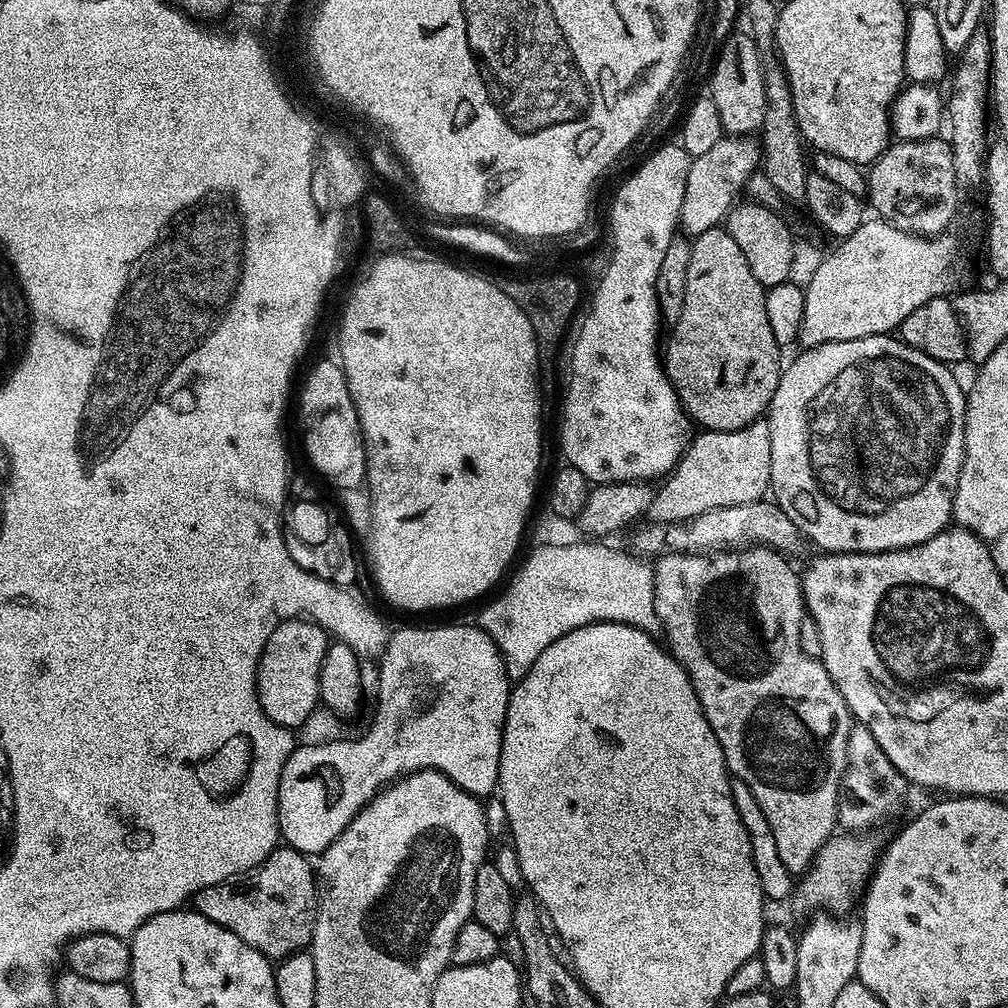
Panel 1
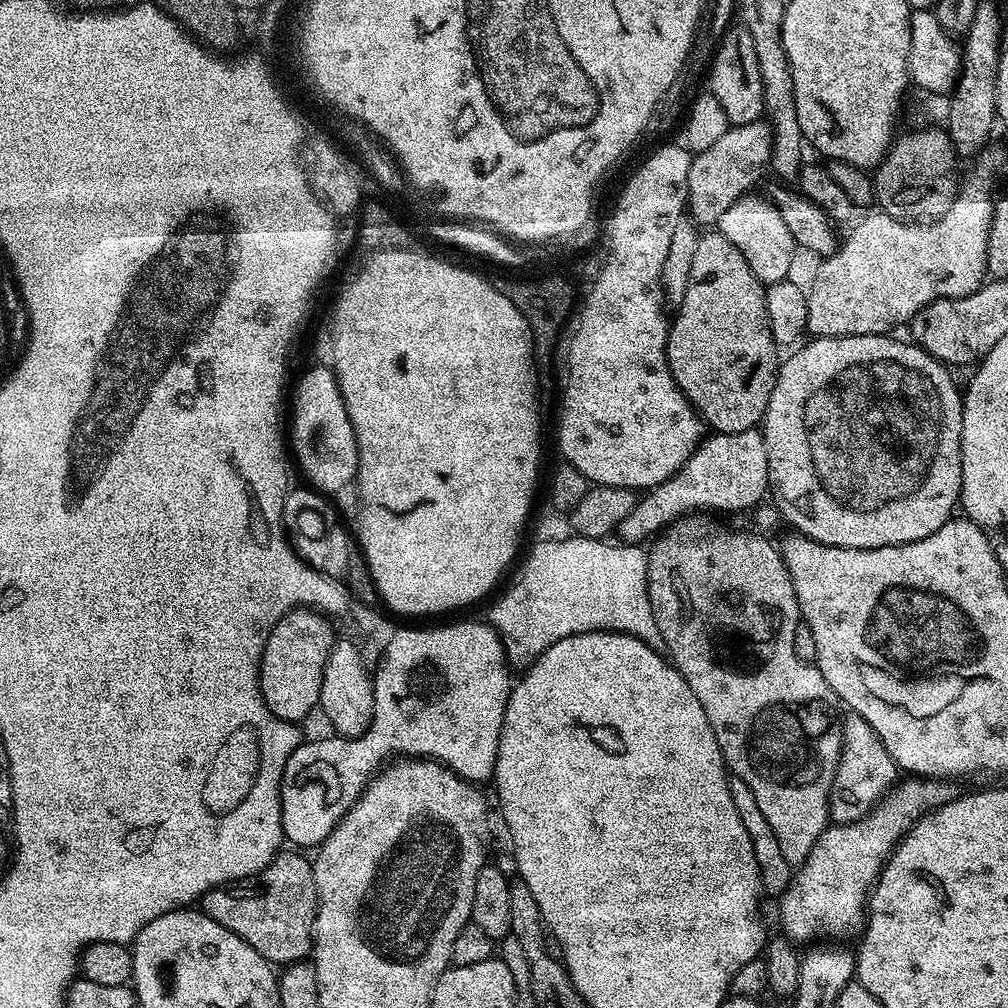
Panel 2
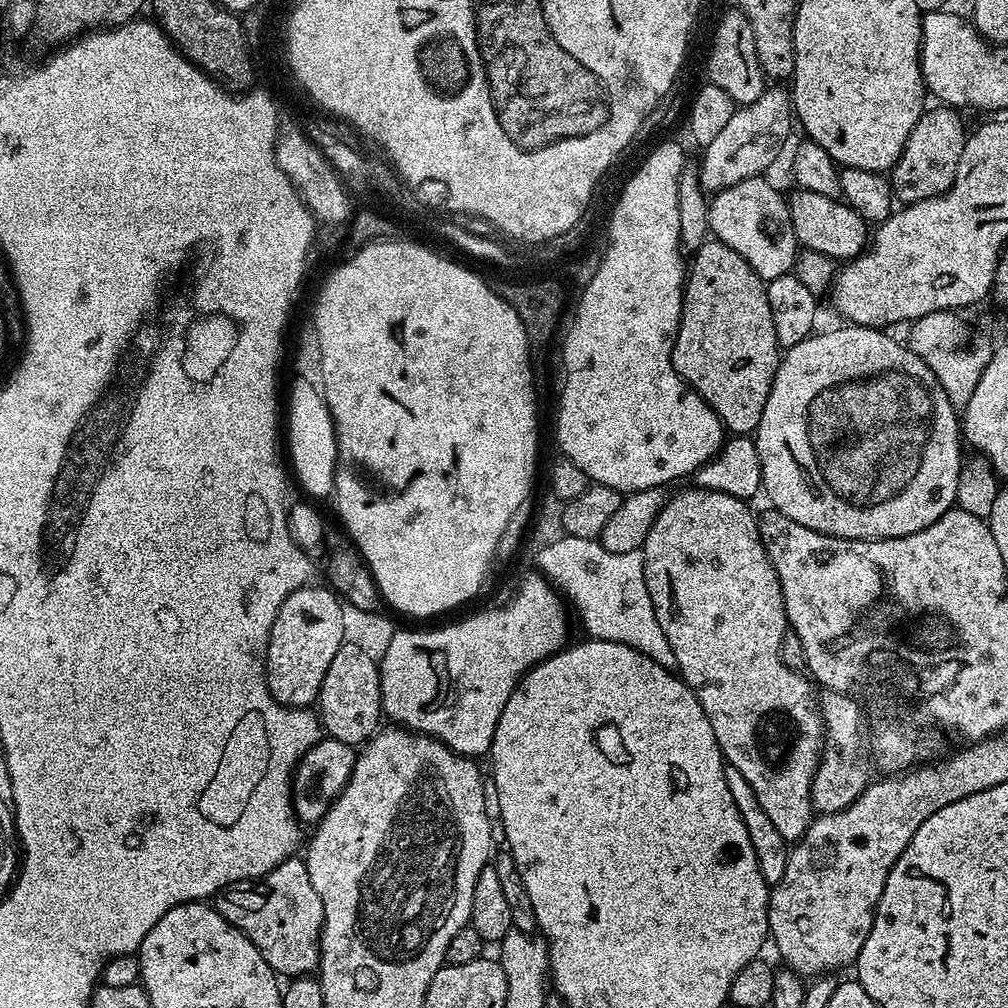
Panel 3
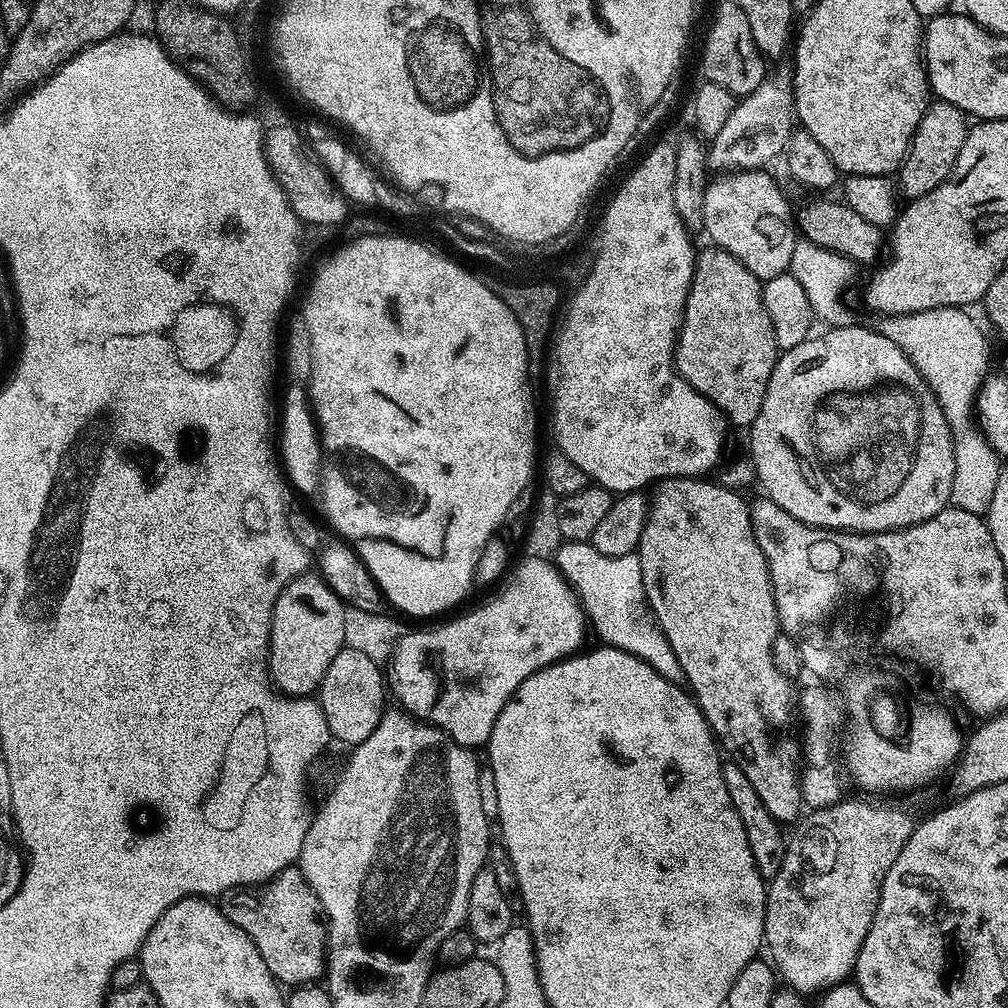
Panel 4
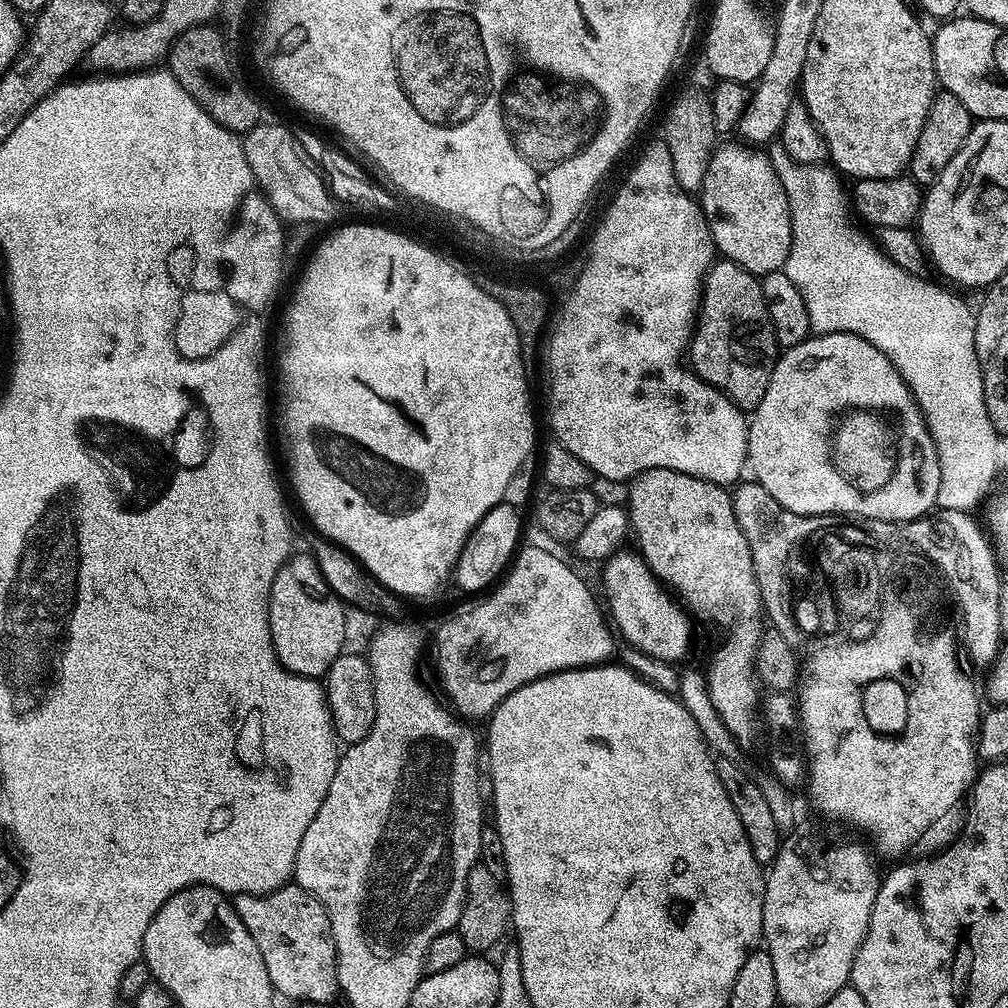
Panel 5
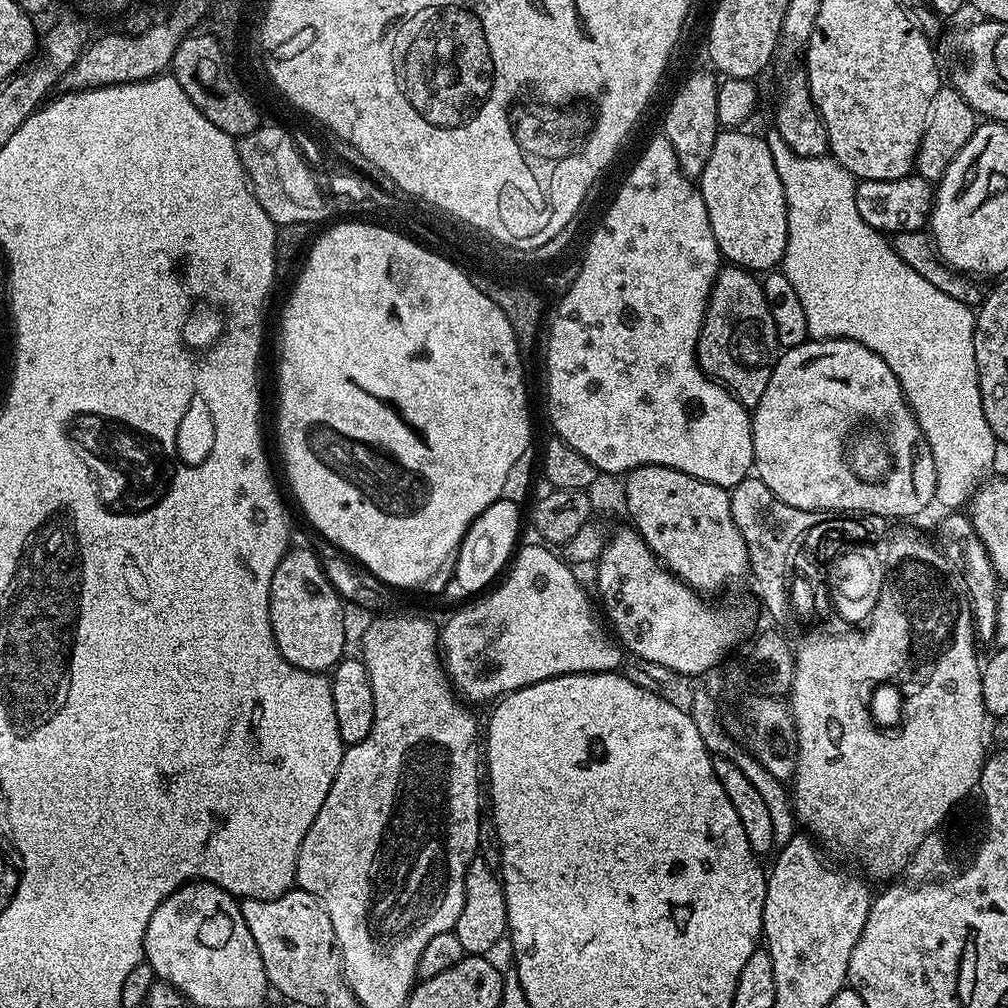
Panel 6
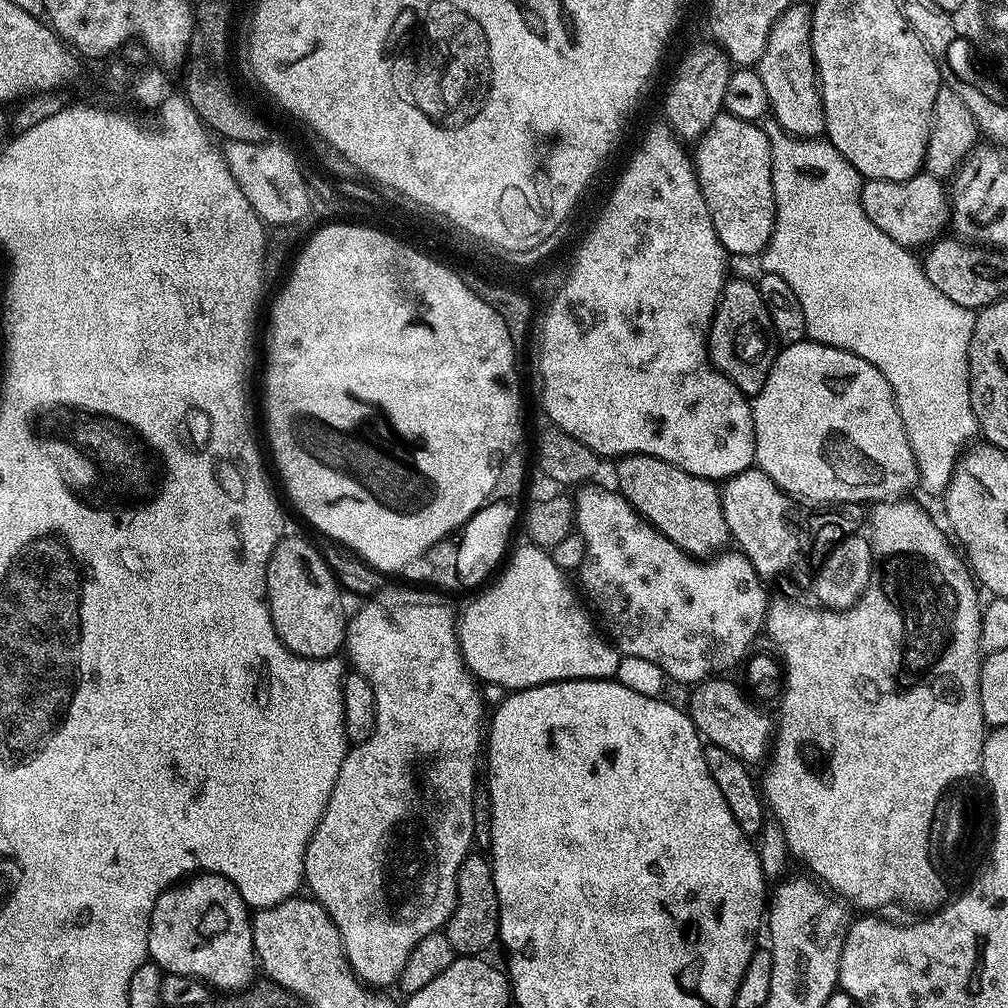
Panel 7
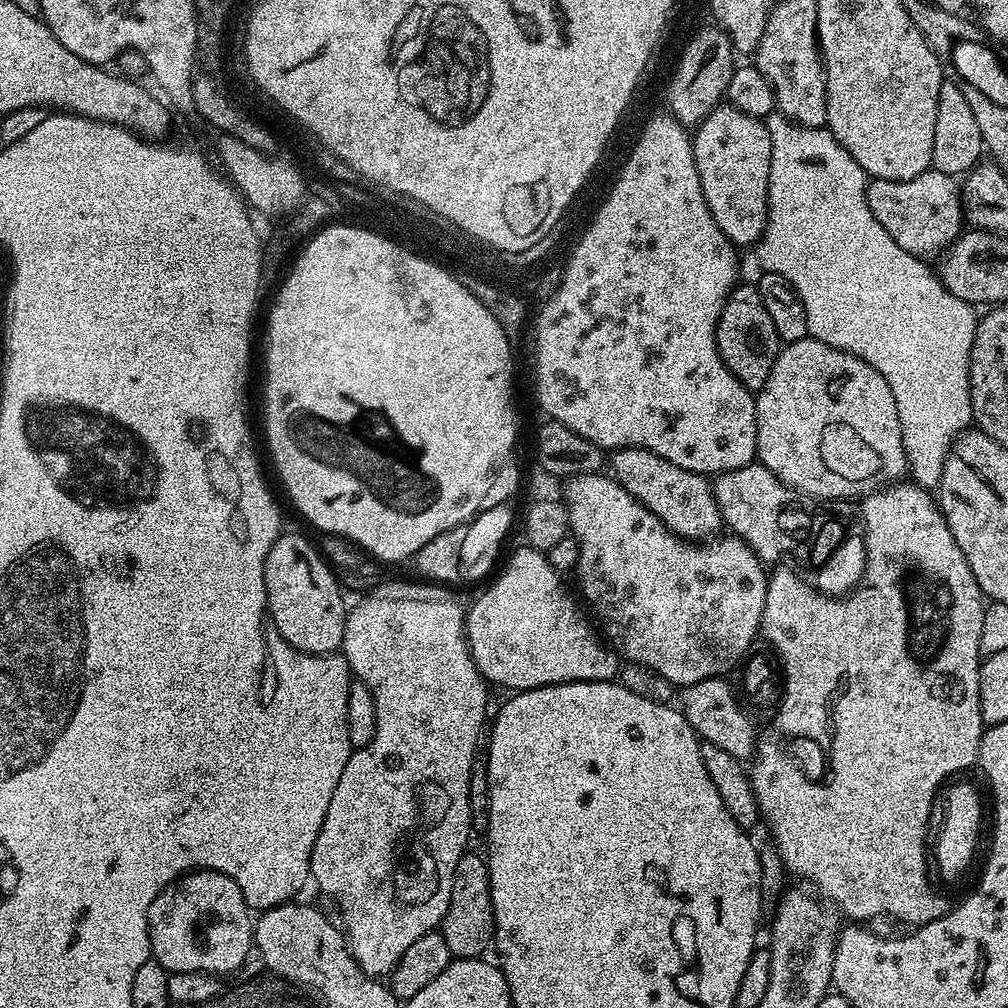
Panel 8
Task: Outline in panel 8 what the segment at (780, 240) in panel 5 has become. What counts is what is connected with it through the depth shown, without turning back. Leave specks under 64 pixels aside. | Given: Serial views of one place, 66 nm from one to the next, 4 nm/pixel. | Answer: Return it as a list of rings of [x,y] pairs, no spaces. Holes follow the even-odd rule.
[[[721,102],[701,124],[695,125],[691,142],[702,194],[718,230],[734,246],[755,245],[768,221],[770,134],[767,123]]]

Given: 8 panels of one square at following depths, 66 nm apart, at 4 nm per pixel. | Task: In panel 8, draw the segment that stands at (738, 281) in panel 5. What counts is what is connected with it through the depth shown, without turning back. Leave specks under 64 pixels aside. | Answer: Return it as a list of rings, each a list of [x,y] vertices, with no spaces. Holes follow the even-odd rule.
[[[744,282],[737,283],[728,293],[722,306],[722,314],[716,323],[716,349],[722,362],[732,373],[755,394],[770,378],[770,370],[778,358],[782,342],[778,338],[778,330],[774,330],[774,322],[762,306],[759,287],[752,288]]]

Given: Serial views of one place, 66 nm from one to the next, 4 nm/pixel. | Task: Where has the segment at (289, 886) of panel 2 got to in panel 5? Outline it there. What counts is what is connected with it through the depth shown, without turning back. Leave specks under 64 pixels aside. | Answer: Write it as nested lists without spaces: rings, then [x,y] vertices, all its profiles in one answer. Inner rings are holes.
[[[289,882],[283,888],[275,888],[263,896],[239,893],[235,897],[234,907],[242,926],[250,930],[258,951],[262,953],[262,962],[266,962],[266,974],[270,974],[273,989],[281,997],[289,996],[292,1000],[316,1000],[324,996],[328,988],[335,989],[336,982],[336,943],[332,937],[332,927],[324,903],[314,898],[295,882]]]

